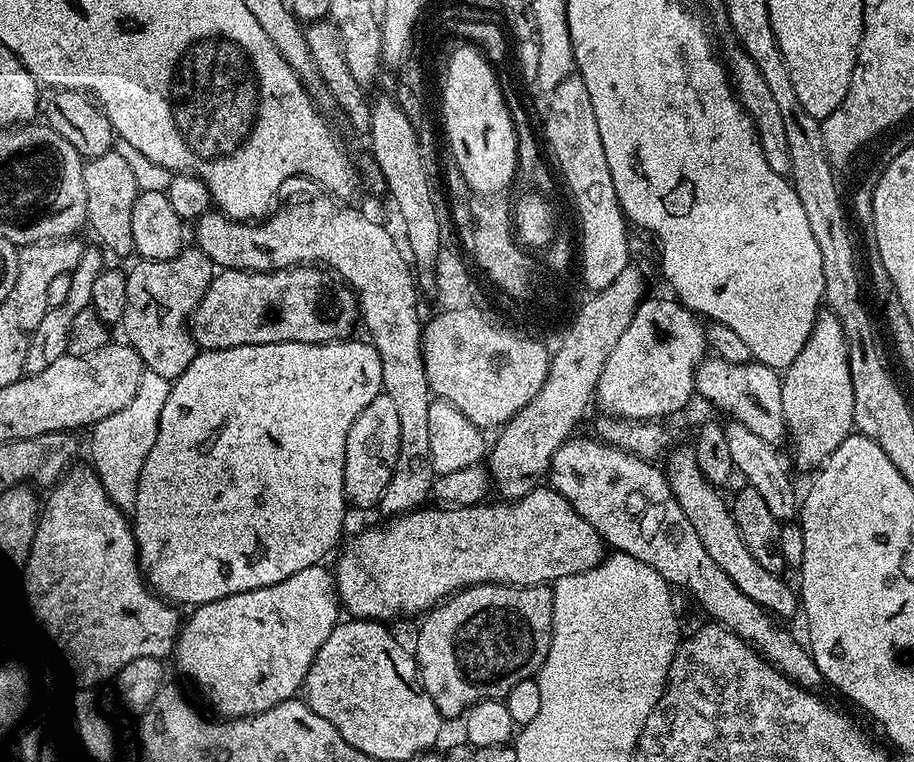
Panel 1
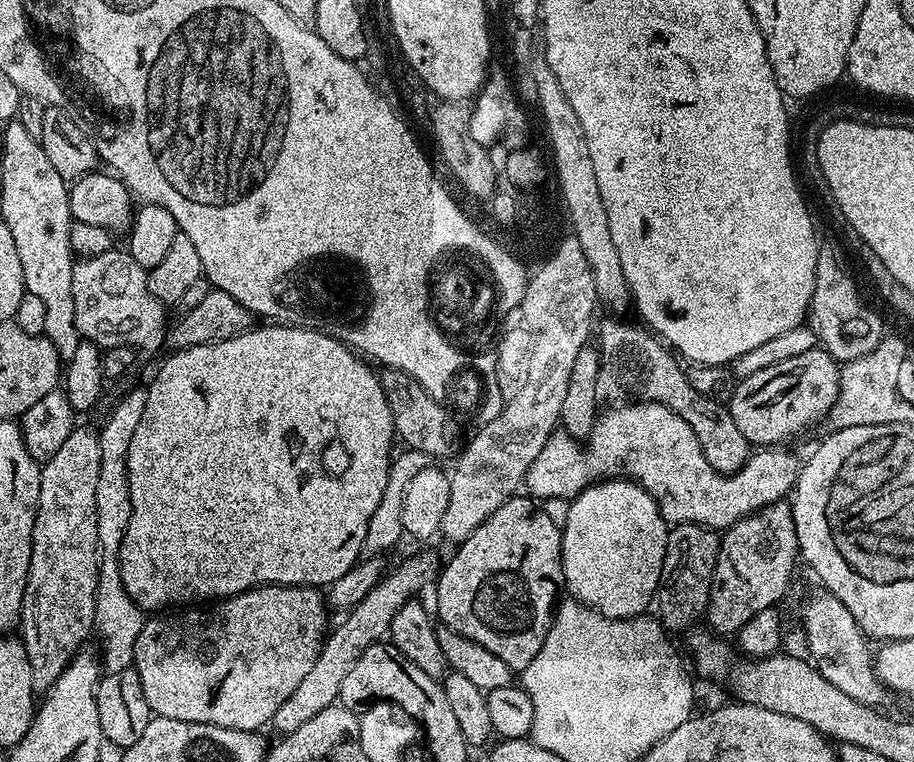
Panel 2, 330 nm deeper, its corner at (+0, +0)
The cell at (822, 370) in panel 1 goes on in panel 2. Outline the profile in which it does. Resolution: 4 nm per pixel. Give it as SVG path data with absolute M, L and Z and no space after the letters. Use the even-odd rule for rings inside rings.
M788 502L771 504L761 510L734 522L732 528L723 529L720 536L720 549L718 558L714 566L712 575L712 589L708 595L708 610L706 613L707 627L713 633L721 637L728 638L740 631L754 614L759 614L762 610L779 605L780 599L788 592L788 583L792 580L792 571L798 564L798 538L796 537L796 527L794 526L794 514L792 505Z

